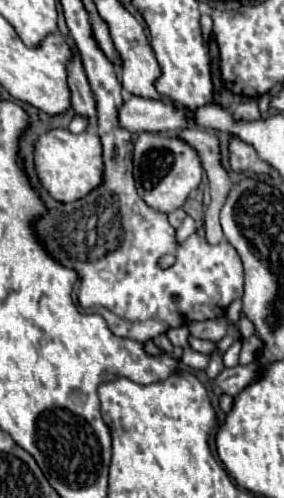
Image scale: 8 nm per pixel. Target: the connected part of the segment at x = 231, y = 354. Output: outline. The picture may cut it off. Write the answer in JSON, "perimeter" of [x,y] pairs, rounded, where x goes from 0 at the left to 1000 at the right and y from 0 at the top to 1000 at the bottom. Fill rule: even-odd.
{"perimeter":[[[827,683],[827,691],[792,707],[792,715],[785,715],[785,731],[792,731],[799,739],[835,735],[835,731],[842,731],[842,707],[849,707],[849,691],[842,691],[842,683]]]}

